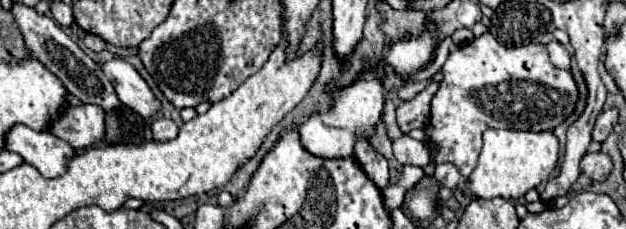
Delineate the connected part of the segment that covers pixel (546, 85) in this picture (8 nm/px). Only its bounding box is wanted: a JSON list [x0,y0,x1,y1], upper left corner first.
[426,33,578,177]

